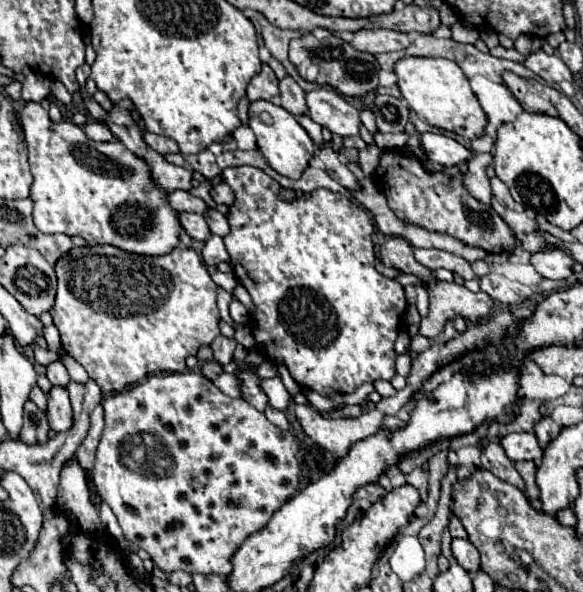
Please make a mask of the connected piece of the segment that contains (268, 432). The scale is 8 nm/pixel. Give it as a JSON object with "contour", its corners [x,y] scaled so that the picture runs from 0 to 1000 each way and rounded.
{"contour":[[[340,628],[257,632],[254,639],[233,645],[226,655],[178,672],[175,686],[178,686],[178,713],[182,716],[178,716],[178,730],[175,730],[168,760],[165,760],[165,780],[161,780],[161,791],[158,791],[158,814],[161,814],[165,828],[168,828],[168,838],[199,868],[213,905],[226,919],[233,919],[237,926],[250,929],[261,939],[264,953],[285,970],[292,970],[298,963],[316,963],[322,970],[329,970],[329,966],[374,970],[374,973],[395,970],[395,963],[398,963],[395,943],[412,926],[412,919],[429,902],[449,895],[460,885],[460,878],[467,875],[467,868],[491,845],[497,845],[511,828],[515,784],[508,777],[508,764],[511,764],[508,740],[497,730],[487,730],[477,720],[470,720],[467,713],[460,713],[453,696],[443,696],[436,686],[429,686],[415,672],[395,672],[384,662],[377,662],[357,639],[350,639]]]}

